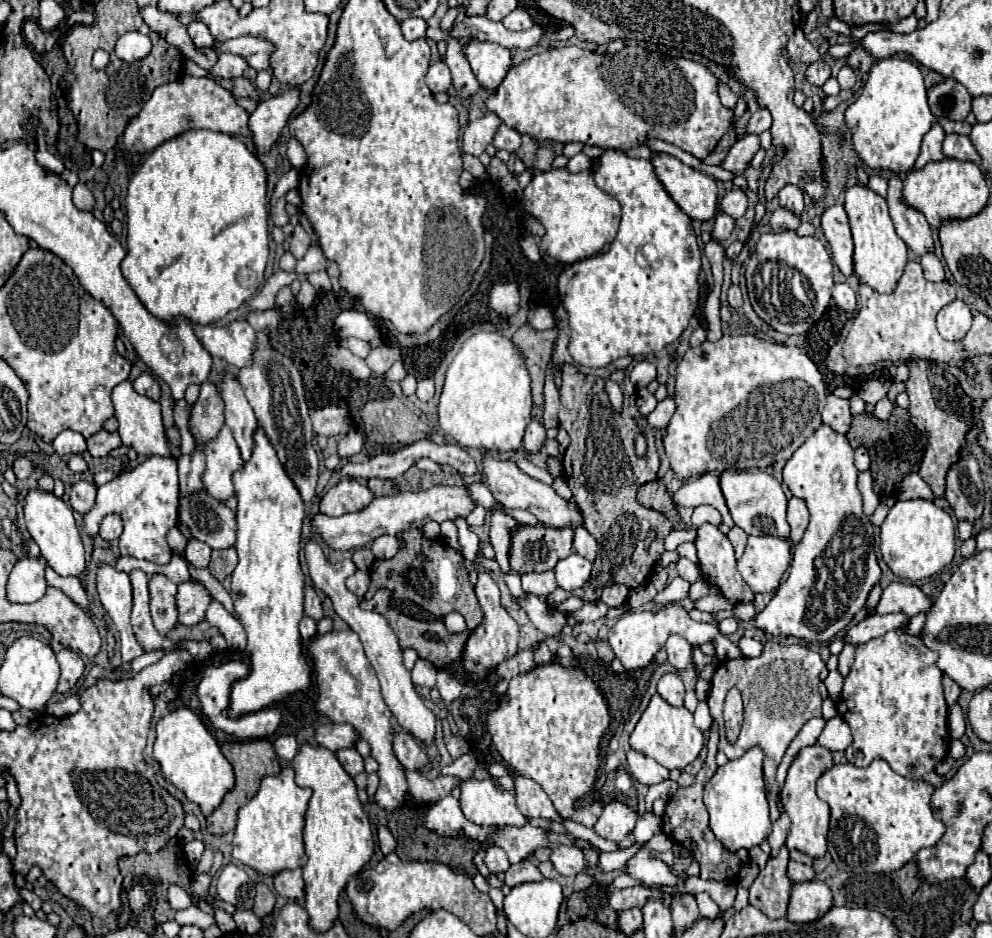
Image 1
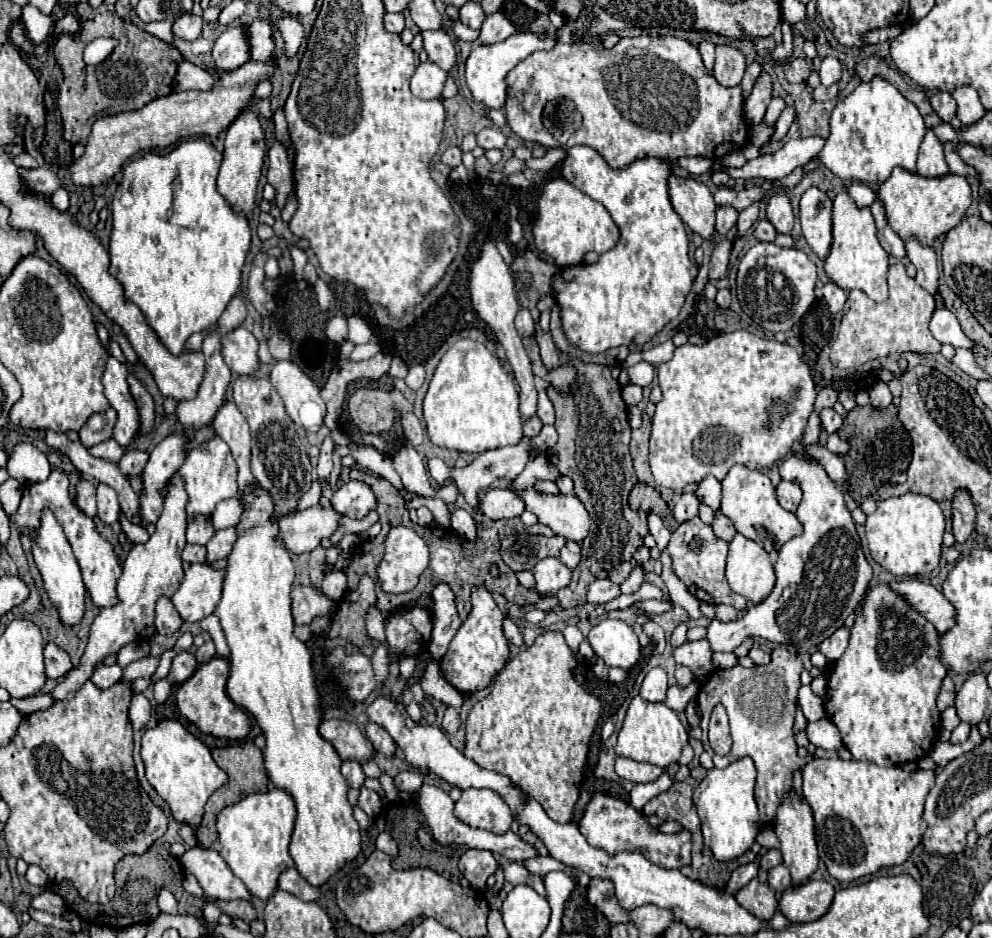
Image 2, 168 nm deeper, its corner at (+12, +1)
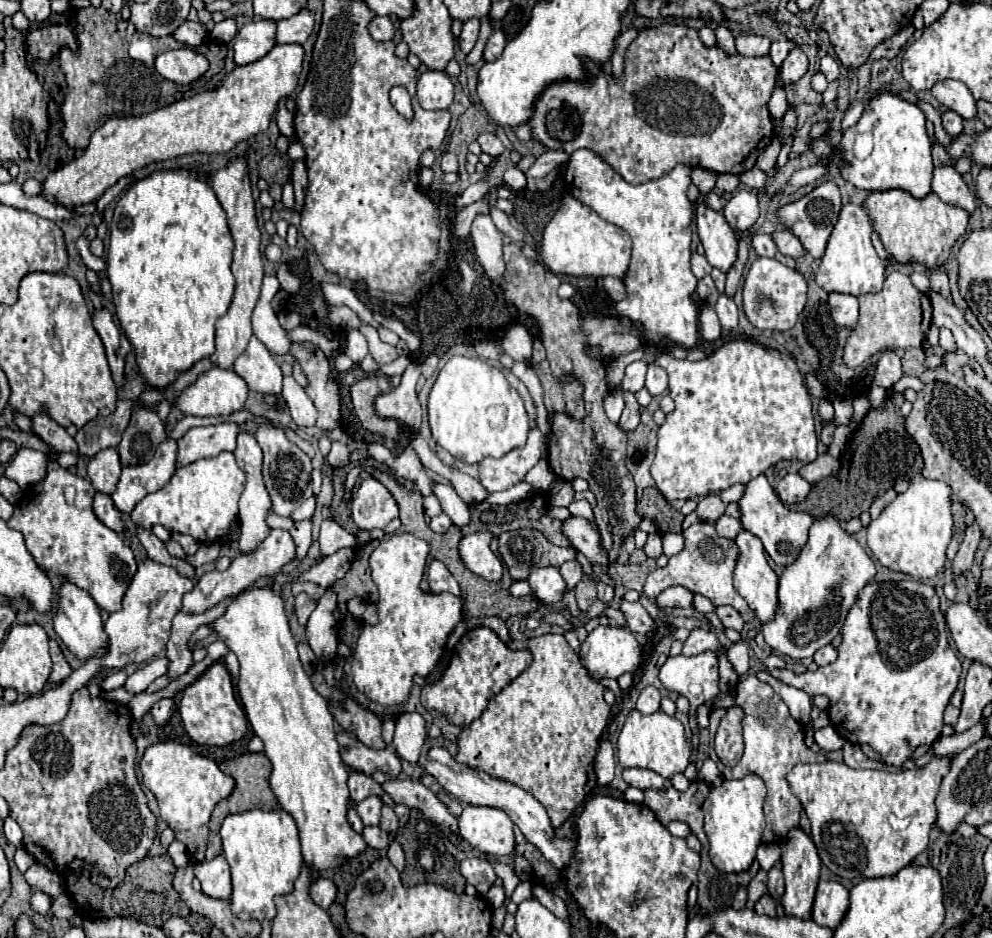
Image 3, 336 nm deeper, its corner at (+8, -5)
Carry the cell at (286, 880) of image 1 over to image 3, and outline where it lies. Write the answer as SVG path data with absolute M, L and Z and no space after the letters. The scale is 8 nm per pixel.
M321 877L311 885L311 897L321 909L329 909L329 905L337 897L337 887L335 887L335 883L331 879Z

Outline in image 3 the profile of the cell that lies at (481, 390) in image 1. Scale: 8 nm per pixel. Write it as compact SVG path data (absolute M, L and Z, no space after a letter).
M455 355L455 357L451 357L451 359L445 363L445 367L439 371L437 381L435 381L435 385L433 385L431 393L429 393L429 425L431 425L431 431L433 431L433 437L435 437L437 445L441 445L445 451L449 451L455 459L463 459L463 463L471 465L471 463L481 463L485 457L503 457L503 455L509 453L511 449L525 445L525 441L527 441L527 431L529 431L529 417L527 417L527 411L525 411L525 405L523 405L519 393L507 383L505 375L503 375L497 367L489 365L487 361L483 361L483 359L479 359L479 357Z

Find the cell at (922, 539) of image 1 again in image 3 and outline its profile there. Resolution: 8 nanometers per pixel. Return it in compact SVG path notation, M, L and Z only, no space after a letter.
M917 477L909 489L867 527L867 545L883 567L911 575L917 581L935 577L945 563L945 551L953 537L951 489L943 481Z

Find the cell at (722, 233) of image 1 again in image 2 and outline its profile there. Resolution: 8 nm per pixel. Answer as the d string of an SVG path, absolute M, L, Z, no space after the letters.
M719 207L717 209L717 221L715 221L715 231L719 235L725 235L731 227L735 227L737 223L737 211L733 207Z

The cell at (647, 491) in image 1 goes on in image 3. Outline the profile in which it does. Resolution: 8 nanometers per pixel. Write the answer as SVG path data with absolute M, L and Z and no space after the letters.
M647 487L643 491L641 501L637 503L637 513L645 519L651 519L657 525L657 531L661 535L665 533L679 533L681 531L681 523L683 523L683 515L679 511L675 511L665 497L661 495L661 491L657 487Z

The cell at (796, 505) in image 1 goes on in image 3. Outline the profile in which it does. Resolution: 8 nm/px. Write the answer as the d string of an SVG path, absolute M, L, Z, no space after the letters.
M787 473L775 489L775 493L783 503L799 503L809 495L809 491L811 485L799 473Z

